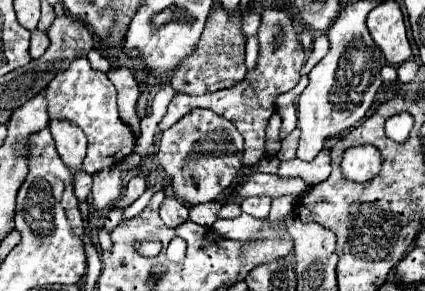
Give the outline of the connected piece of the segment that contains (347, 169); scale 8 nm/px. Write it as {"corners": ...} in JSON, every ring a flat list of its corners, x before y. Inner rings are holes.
{"corners":[[356,146,352,150,346,150,342,160,344,176,356,182,366,182,374,178,380,172,380,166,382,158,374,146]]}

